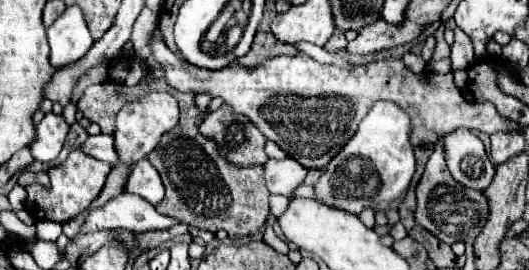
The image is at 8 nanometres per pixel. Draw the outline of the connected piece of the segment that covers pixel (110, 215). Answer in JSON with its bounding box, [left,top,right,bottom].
[81,193,179,233]

